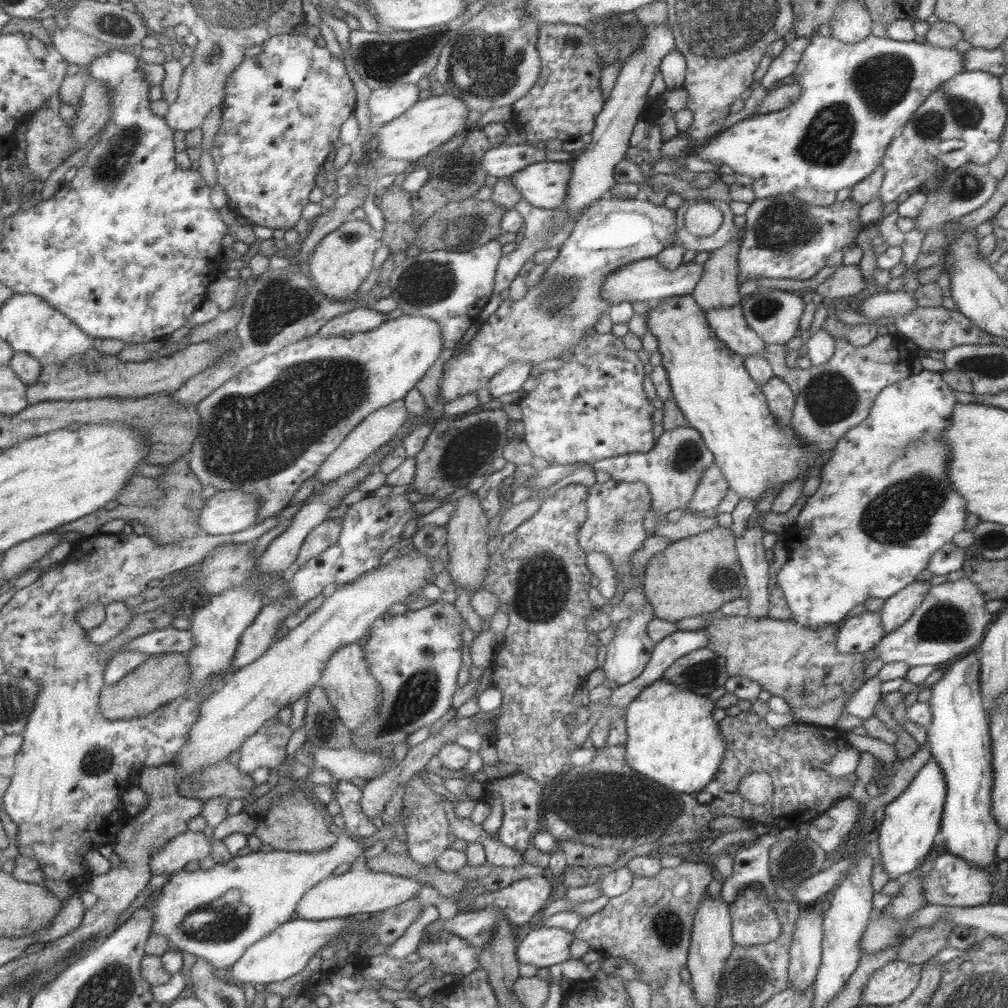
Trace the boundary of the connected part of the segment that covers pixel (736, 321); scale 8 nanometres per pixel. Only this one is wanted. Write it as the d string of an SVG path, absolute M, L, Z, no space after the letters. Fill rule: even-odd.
M739 304L729 308L712 308L705 312L711 330L731 352L742 357L752 354L763 354L764 357L765 344L747 326Z

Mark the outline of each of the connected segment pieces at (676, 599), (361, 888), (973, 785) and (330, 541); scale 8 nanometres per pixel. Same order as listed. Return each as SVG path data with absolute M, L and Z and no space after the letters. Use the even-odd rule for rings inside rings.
M719 525L707 532L672 541L647 561L641 577L641 593L651 605L653 615L673 623L719 611L725 602L739 597L745 582L735 554L734 536Z
M359 857L348 871L329 875L299 901L296 908L298 918L305 920L327 920L351 917L353 914L368 913L370 916L386 908L397 906L419 892L421 884L411 877L402 877L384 872L375 872L368 865L368 858Z
M977 650L945 665L941 679L927 687L931 692L928 703L932 710L931 722L926 726L926 742L931 756L939 763L945 782L946 793L943 803L938 842L944 852L960 856L978 867L988 868L995 854L995 846L1001 835L1000 826L992 813L991 789L993 784L992 750L989 740L989 720L982 705L979 682L979 659Z
M328 519L321 526L318 526L304 542L300 556L297 557L293 568L287 570L288 576L297 572L297 569L307 564L313 558L317 558L333 545L337 544L344 532L342 523L337 524L335 520Z

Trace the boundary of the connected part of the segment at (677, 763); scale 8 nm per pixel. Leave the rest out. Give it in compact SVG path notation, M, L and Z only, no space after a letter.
M659 678L647 686L625 707L624 721L626 724L626 742L624 758L627 764L643 776L658 782L666 789L678 793L698 793L713 780L719 763L725 753L725 738L719 732L718 722L711 717L711 711L716 708L707 695L695 691L681 690L671 682Z

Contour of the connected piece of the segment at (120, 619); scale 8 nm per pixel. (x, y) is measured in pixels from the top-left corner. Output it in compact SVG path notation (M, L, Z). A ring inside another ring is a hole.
M113 602L106 606L107 618L103 625L87 631L87 638L93 644L100 644L101 646L113 638L121 635L129 623L133 621L133 610L125 604L125 602Z

